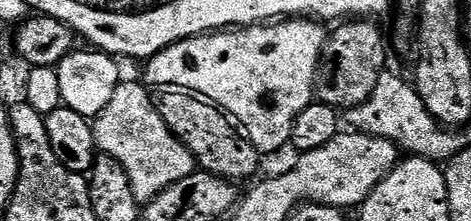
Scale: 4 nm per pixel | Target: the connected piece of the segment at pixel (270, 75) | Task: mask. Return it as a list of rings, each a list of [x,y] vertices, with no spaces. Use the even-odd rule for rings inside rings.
[[[286,17],[280,21],[270,22],[268,25],[222,29],[208,35],[195,35],[191,39],[172,43],[167,49],[152,55],[144,64],[146,79],[144,79],[144,82],[150,88],[155,88],[159,85],[183,85],[183,89],[195,89],[195,93],[203,93],[206,97],[211,97],[211,101],[215,101],[220,107],[227,109],[227,113],[235,113],[235,117],[239,117],[247,137],[255,145],[255,149],[260,151],[262,156],[269,157],[272,151],[277,151],[280,147],[288,148],[290,146],[289,138],[291,137],[291,129],[295,125],[295,117],[299,113],[303,113],[303,109],[307,109],[309,103],[314,102],[315,88],[317,86],[317,67],[321,64],[321,54],[325,48],[325,40],[327,38],[326,28],[323,29],[321,27],[324,26],[312,17]]]

